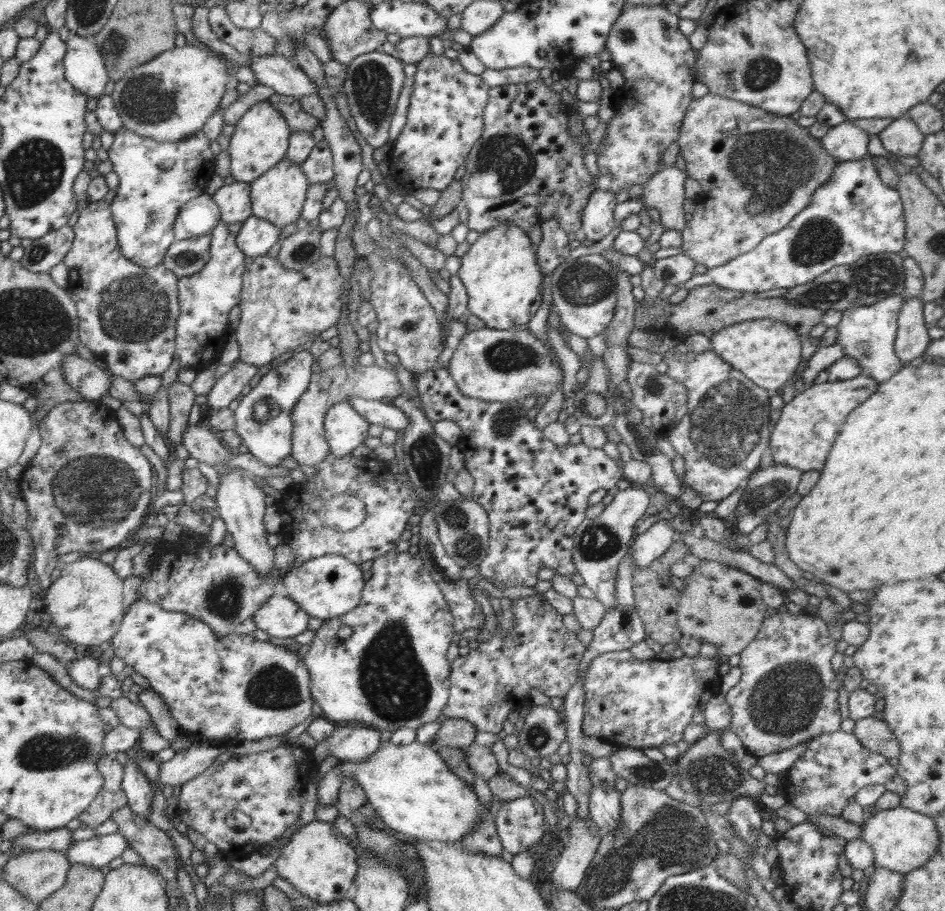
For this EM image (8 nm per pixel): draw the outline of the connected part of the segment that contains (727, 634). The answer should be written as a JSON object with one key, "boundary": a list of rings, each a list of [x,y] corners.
{"boundary":[[[701,559],[697,567],[692,568],[691,575],[684,578],[686,587],[679,593],[679,609],[677,613],[678,630],[681,635],[686,635],[700,642],[700,644],[712,644],[718,655],[731,657],[740,655],[744,648],[757,639],[757,634],[765,620],[765,612],[768,608],[760,594],[761,581],[742,572],[738,568],[715,560]]]}

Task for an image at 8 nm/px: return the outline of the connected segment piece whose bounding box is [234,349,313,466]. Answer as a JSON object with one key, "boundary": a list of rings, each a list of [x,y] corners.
{"boundary":[[[309,350],[294,352],[286,362],[279,363],[263,375],[258,384],[242,397],[234,412],[237,442],[247,446],[248,452],[266,466],[279,466],[280,460],[291,455],[293,422],[290,414],[309,387],[312,362]]]}

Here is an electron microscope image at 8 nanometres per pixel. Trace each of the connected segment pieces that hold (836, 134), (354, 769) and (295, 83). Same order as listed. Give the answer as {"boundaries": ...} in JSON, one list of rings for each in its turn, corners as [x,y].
{"boundaries":[[[[851,121],[830,127],[821,139],[822,147],[828,155],[840,161],[862,160],[868,151],[869,134],[857,128]]],[[[385,736],[380,748],[372,754],[372,758],[356,762],[356,764],[348,760],[342,761],[339,769],[344,777],[351,776],[362,787],[368,802],[375,809],[375,813],[379,813],[384,824],[392,830],[404,833],[407,840],[458,842],[463,835],[473,831],[476,825],[493,818],[489,813],[490,805],[485,806],[479,803],[474,784],[470,786],[458,778],[430,745],[412,742],[406,746],[398,746]]],[[[267,54],[247,56],[251,60],[249,67],[257,78],[257,84],[270,86],[276,93],[300,99],[305,94],[317,93],[315,84],[294,62],[283,56]]]]}

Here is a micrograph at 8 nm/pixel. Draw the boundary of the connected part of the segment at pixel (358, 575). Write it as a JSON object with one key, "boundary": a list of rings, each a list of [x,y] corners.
{"boundary":[[[324,555],[290,569],[284,574],[282,582],[286,587],[287,597],[298,604],[306,615],[326,621],[343,616],[360,604],[365,583],[362,573],[358,564],[350,562],[344,556]]]}

